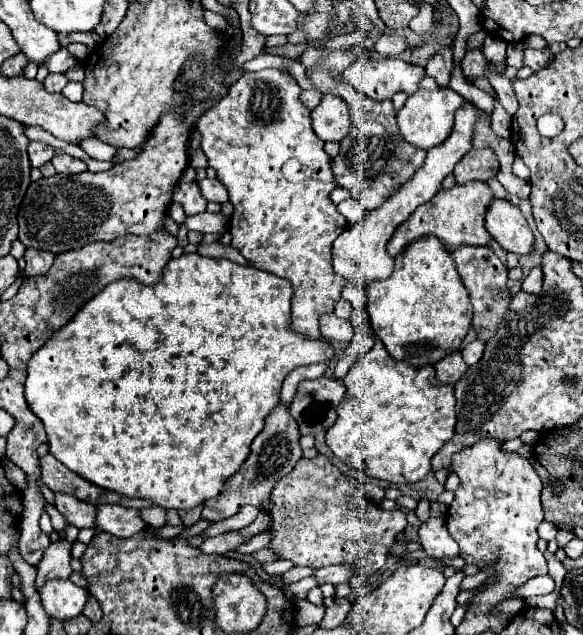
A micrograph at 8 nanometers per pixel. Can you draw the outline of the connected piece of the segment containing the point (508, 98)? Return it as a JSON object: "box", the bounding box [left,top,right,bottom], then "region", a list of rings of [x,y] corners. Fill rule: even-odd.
{"box":[486,68,518,116],"region":[[[486,68],[486,74],[488,74],[488,80],[490,80],[490,84],[496,88],[496,92],[498,92],[498,102],[502,104],[502,108],[510,114],[510,116],[514,116],[516,114],[516,110],[518,110],[518,102],[516,102],[516,96],[514,96],[514,88],[512,88],[512,82],[508,80],[508,78],[494,78],[494,76],[490,76],[490,70]]]}

